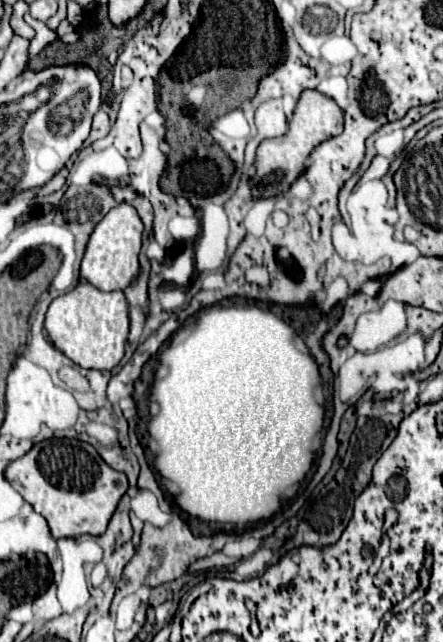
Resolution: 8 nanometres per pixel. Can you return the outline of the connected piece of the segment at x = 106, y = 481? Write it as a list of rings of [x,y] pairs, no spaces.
[[[54,438],[54,440],[38,442],[28,454],[10,462],[4,476],[10,482],[10,486],[28,504],[32,504],[32,508],[38,514],[42,514],[48,520],[48,528],[50,528],[50,532],[56,540],[58,538],[68,538],[68,536],[76,538],[76,536],[82,536],[82,534],[90,534],[90,536],[104,534],[104,530],[106,530],[106,526],[108,526],[108,522],[110,522],[110,518],[116,510],[118,500],[128,490],[126,474],[110,468],[102,460],[102,456],[96,452],[94,446],[90,446],[88,442],[76,440],[76,438]]]

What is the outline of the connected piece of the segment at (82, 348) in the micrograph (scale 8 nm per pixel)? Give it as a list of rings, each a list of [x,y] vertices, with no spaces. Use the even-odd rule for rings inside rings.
[[[88,282],[52,300],[46,312],[46,330],[52,344],[72,362],[92,370],[112,370],[122,358],[128,340],[128,302],[122,290],[102,292]]]

